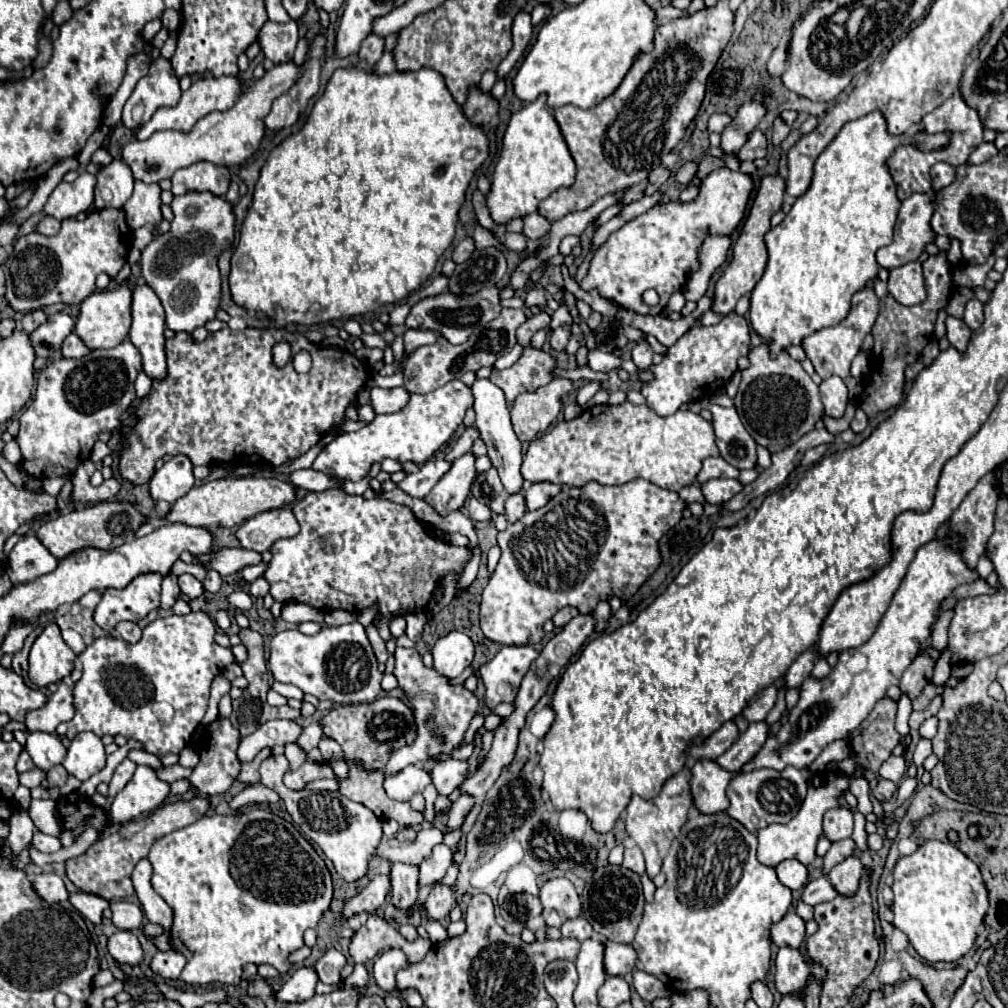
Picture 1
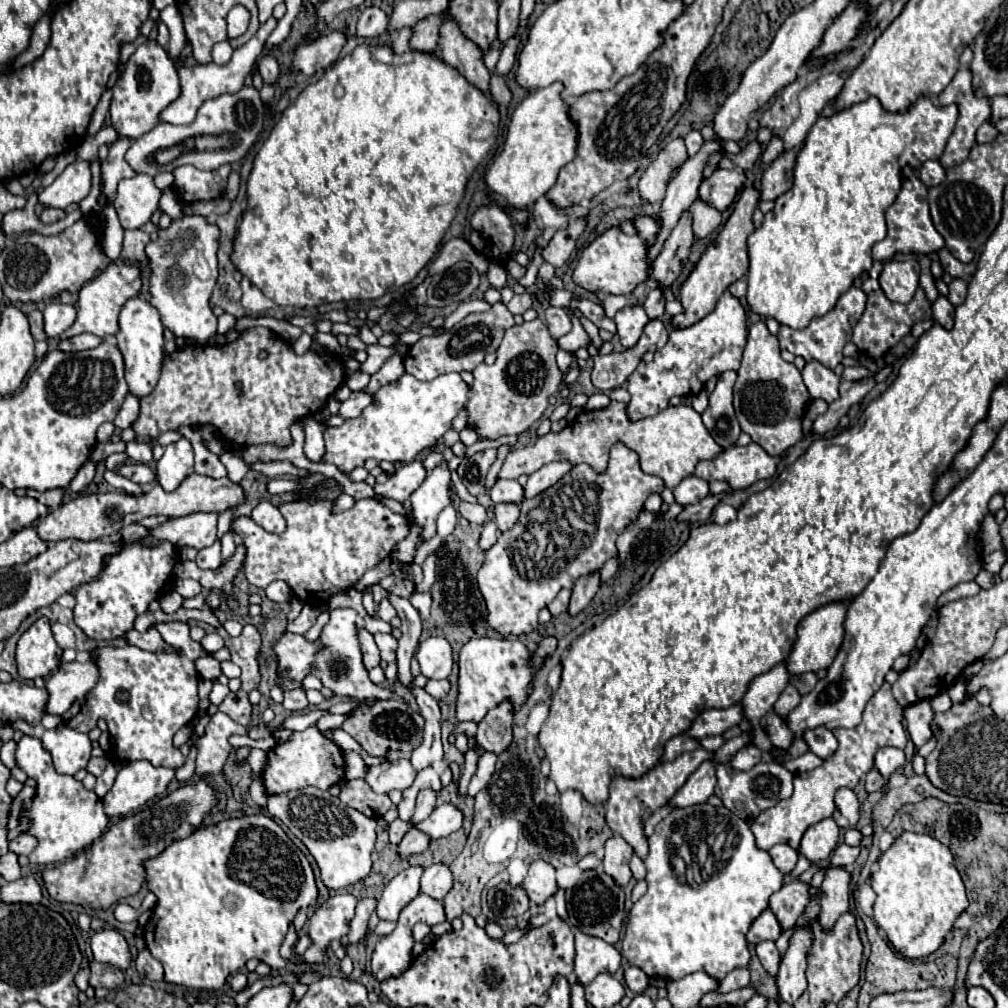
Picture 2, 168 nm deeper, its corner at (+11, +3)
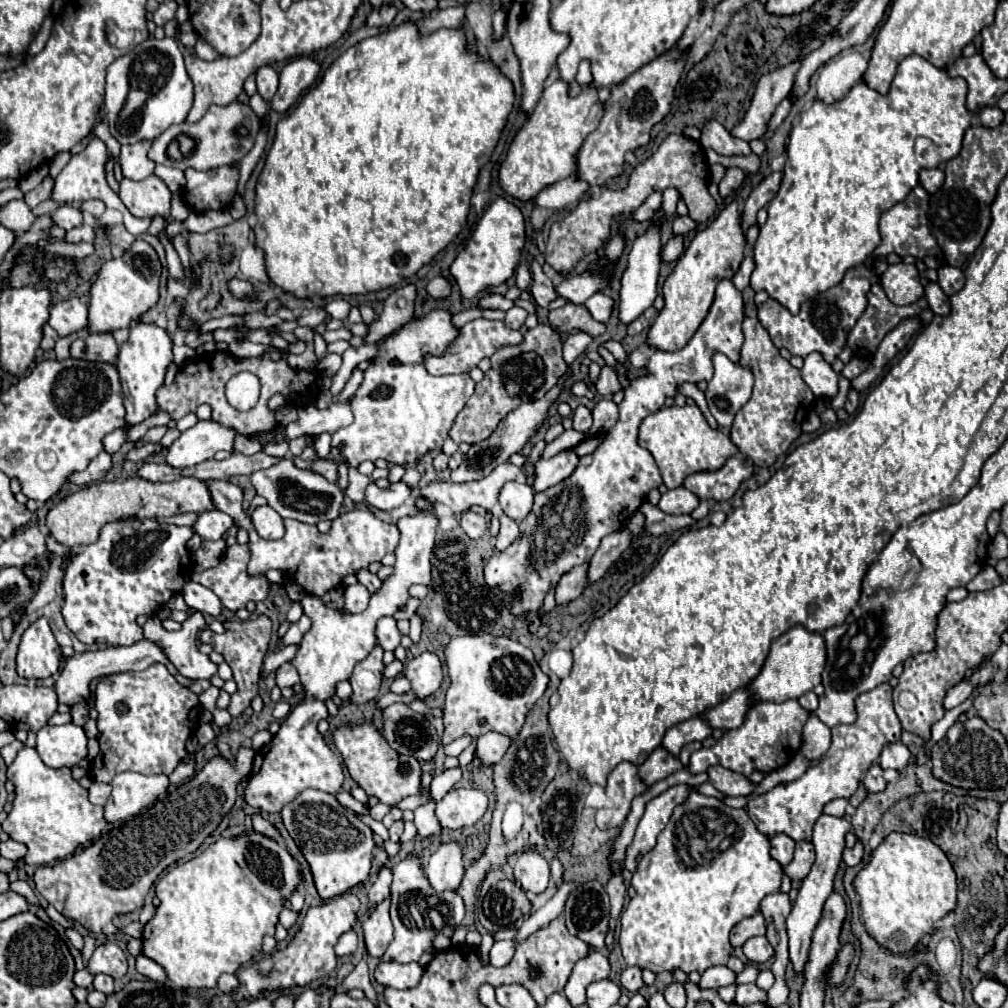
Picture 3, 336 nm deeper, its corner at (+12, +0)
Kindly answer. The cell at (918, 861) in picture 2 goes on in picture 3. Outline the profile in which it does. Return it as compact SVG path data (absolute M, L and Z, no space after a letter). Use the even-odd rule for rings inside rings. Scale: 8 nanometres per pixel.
M889 833L883 839L883 843L871 853L869 863L857 873L853 889L859 897L863 925L873 939L891 953L911 951L923 935L933 933L933 923L945 917L957 905L957 879L947 855L931 839L907 833Z

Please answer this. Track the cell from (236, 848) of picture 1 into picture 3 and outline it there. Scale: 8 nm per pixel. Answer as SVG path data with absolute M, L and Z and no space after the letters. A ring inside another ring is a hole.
M253 831L241 833L237 839L219 839L157 881L155 893L161 899L161 905L157 907L155 917L143 927L143 955L159 963L169 981L181 989L213 989L217 987L221 973L235 973L261 951L263 937L275 933L279 911L301 881L299 863L283 845L269 837Z

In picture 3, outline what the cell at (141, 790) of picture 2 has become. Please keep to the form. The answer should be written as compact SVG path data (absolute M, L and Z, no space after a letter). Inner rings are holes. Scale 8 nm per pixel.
M123 771L115 775L111 787L113 791L105 805L105 819L109 823L137 815L141 809L165 795L169 779L165 775L143 775L135 771Z

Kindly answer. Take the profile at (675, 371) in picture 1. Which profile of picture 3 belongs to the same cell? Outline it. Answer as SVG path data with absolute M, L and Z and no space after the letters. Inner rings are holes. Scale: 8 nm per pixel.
M721 279L709 315L695 331L687 347L673 353L653 351L649 355L649 375L633 379L625 389L625 399L619 405L619 421L605 433L597 451L583 455L571 477L535 493L531 513L519 523L521 535L505 551L495 553L485 565L485 581L489 587L499 587L505 593L521 593L521 597L513 603L513 615L519 617L525 611L541 609L549 587L557 585L559 577L571 567L587 563L597 551L601 539L621 529L641 507L647 493L663 483L653 455L637 443L639 425L647 415L659 411L667 397L677 395L679 383L709 381L713 377L711 355L715 351L725 353L737 363L741 351L741 323L741 291L733 287L731 279Z

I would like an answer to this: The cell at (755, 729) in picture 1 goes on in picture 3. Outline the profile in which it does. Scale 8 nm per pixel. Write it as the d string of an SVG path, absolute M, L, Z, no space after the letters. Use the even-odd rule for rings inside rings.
M675 785L671 789L667 789L665 793L661 793L659 797L655 797L647 809L645 815L641 817L633 843L627 847L625 853L625 869L635 873L637 871L637 857L643 857L645 853L649 853L655 843L657 843L657 835L663 831L665 823L669 821L673 809L677 803L683 803L689 795L689 785Z

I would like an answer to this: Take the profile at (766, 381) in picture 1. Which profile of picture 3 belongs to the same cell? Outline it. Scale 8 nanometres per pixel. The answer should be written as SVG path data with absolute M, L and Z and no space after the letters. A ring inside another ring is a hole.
M745 317L743 335L745 343L741 347L739 363L753 369L755 385L751 399L735 415L731 427L731 439L737 443L743 455L749 455L755 461L755 465L769 467L801 435L801 423L805 419L807 407L815 403L815 395L801 379L801 371L779 355L779 349L773 345L769 333L757 319Z

